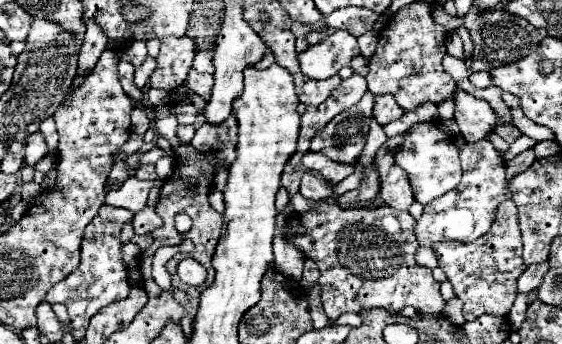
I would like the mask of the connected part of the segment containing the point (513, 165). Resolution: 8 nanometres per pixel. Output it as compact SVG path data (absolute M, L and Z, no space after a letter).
M525 150L519 156L515 156L513 160L509 160L507 166L507 176L517 176L517 172L525 172L525 168L529 168L529 164L533 164L535 160L535 152L533 150Z

